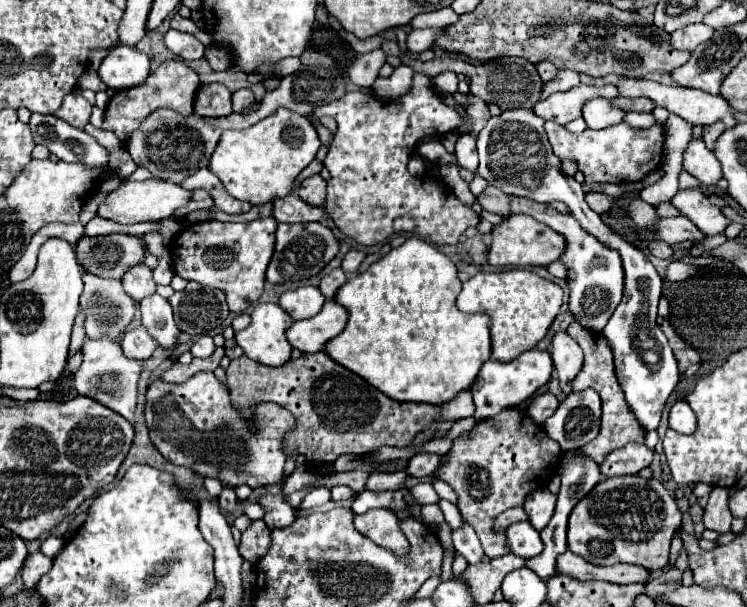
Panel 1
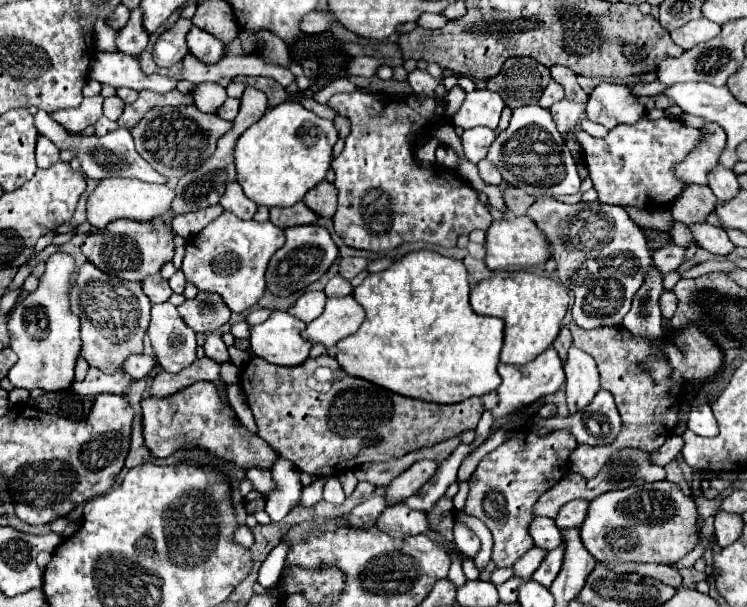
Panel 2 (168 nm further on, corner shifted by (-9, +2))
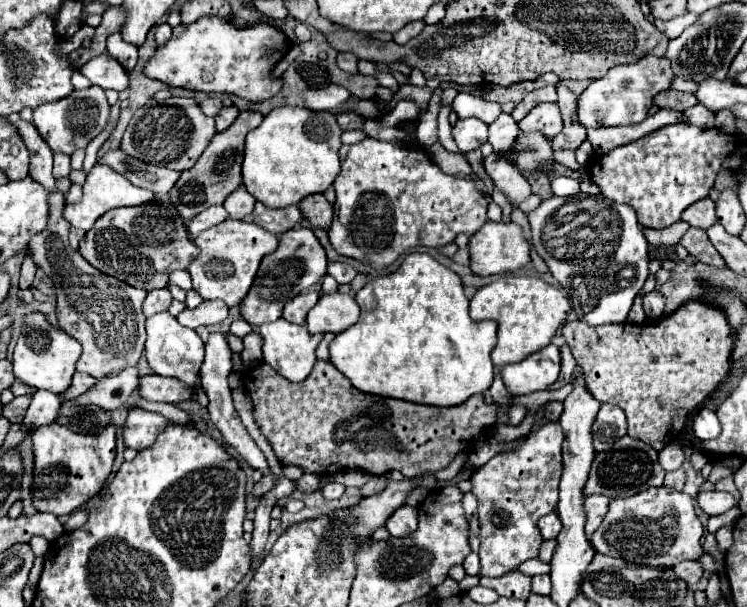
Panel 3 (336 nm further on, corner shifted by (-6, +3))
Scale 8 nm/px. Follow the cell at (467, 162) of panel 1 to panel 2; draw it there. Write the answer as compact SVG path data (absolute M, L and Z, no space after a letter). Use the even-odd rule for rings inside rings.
M478 126L478 128L470 128L470 130L464 130L462 134L462 146L464 146L464 156L478 164L486 152L488 152L488 146L492 144L492 138L496 138L496 134L484 126Z

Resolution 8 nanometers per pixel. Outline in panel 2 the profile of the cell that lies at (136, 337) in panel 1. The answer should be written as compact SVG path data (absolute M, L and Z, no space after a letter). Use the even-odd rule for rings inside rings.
M134 354L124 362L124 370L128 370L132 380L140 380L148 376L148 372L154 368L154 362L156 360L150 354Z

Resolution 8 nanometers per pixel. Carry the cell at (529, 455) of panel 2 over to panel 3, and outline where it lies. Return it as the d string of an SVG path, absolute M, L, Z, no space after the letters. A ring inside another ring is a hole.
M545 423L537 431L529 433L521 449L501 453L493 457L481 471L473 473L473 493L479 499L481 575L501 577L515 571L523 561L539 555L539 547L545 539L537 527L537 521L557 507L561 443L561 425Z

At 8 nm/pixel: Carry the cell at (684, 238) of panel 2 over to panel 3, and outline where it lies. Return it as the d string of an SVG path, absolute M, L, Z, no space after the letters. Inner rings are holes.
M691 227L683 239L681 239L681 245L701 263L707 263L707 265L713 265L713 267L727 267L725 261L721 259L721 255L717 253L717 249L713 247L713 243L709 241L707 233L703 229L695 229Z

